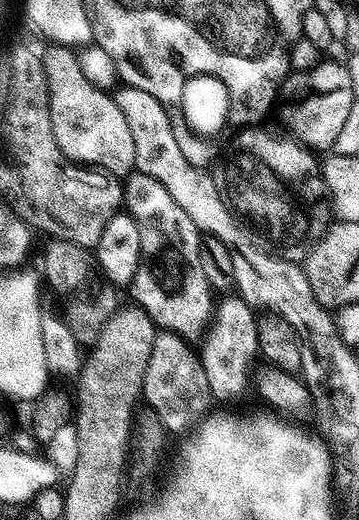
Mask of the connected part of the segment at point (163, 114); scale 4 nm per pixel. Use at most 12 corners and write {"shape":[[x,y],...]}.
{"shape":[[120,84],[113,96],[135,169],[157,179],[200,234],[245,230],[207,171],[190,166],[169,109]]}

